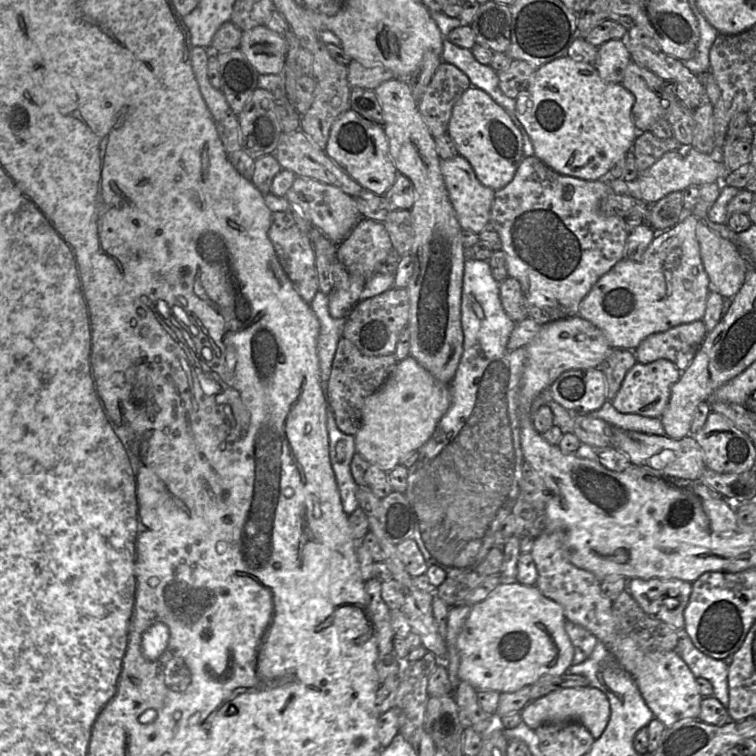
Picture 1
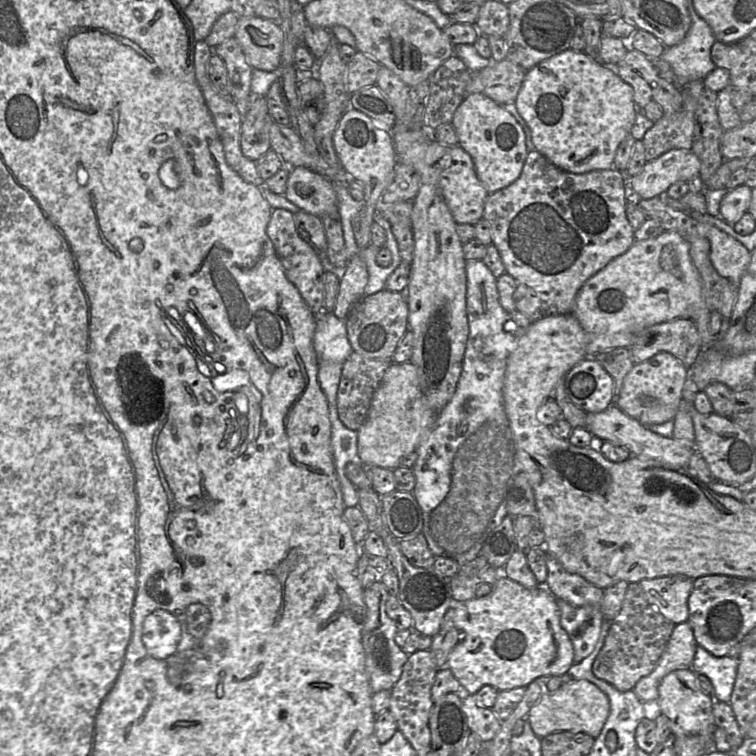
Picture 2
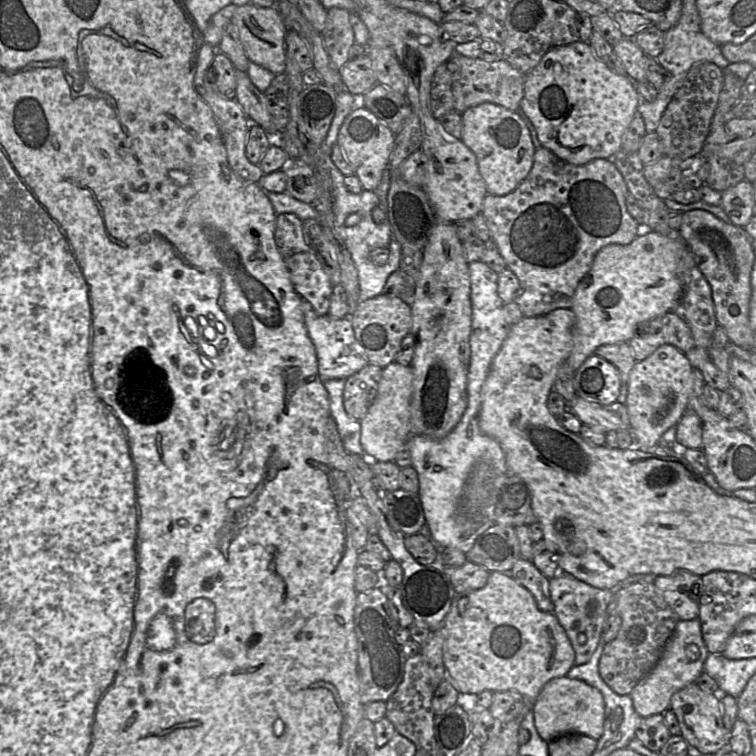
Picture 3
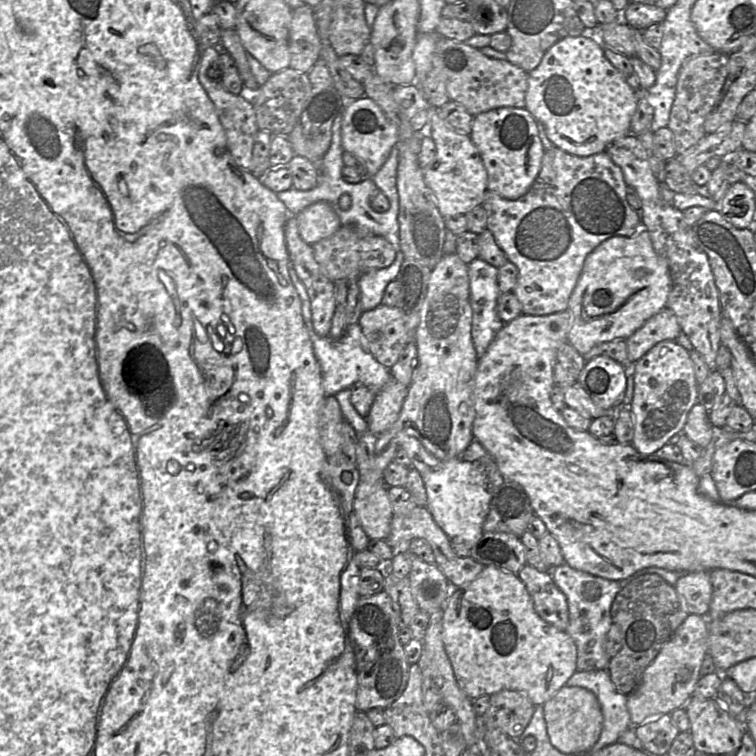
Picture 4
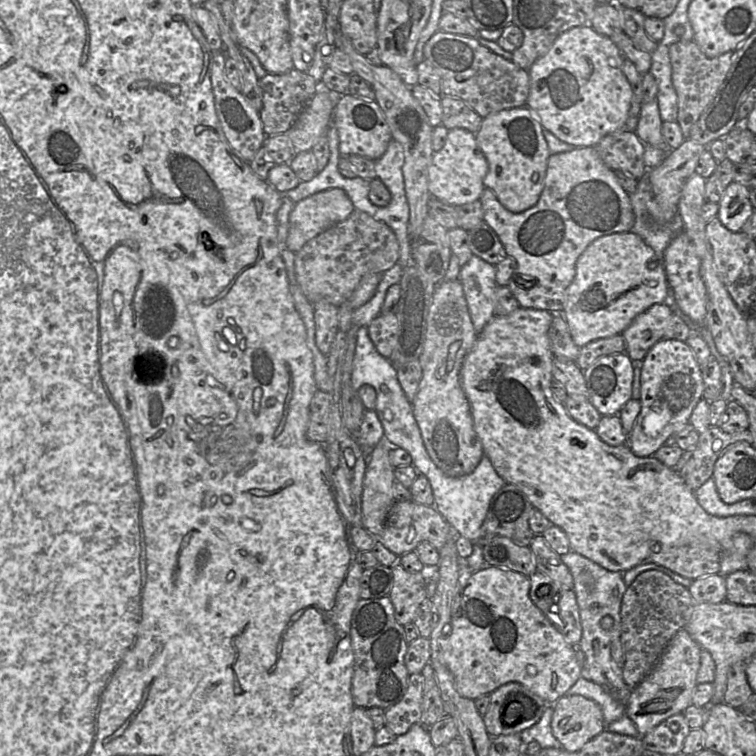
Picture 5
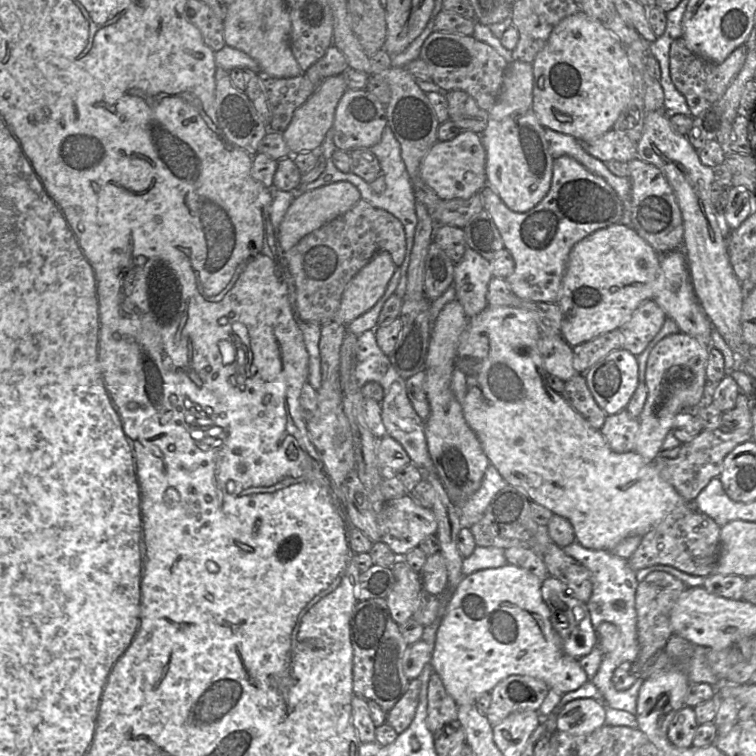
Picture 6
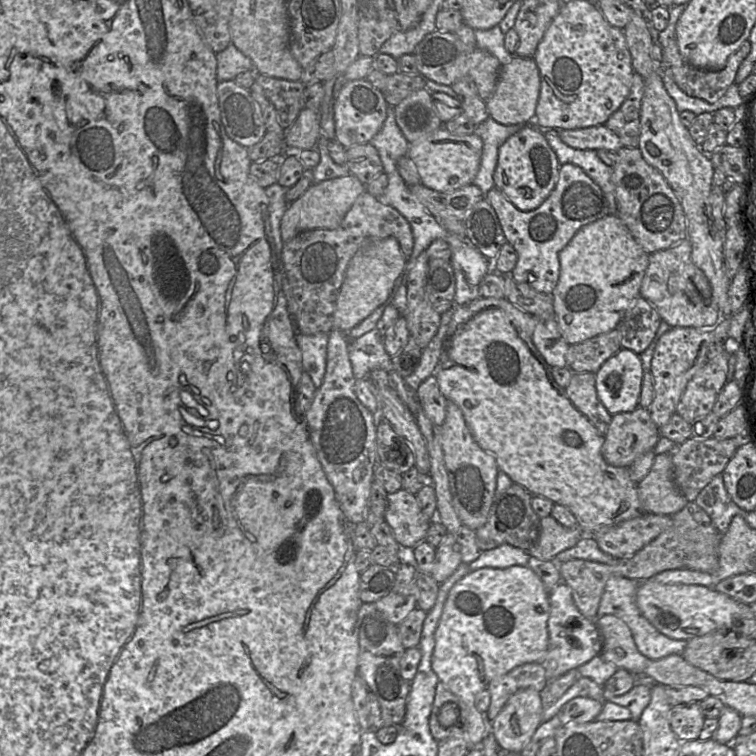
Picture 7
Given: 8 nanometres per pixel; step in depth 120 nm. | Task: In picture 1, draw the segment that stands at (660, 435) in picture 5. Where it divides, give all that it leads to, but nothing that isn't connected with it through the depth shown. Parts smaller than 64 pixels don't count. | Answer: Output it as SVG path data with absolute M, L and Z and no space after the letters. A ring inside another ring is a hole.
M658 359L648 364L637 362L626 374L611 403L620 413L660 418L669 402L672 387L678 382L681 374L682 371L667 359Z

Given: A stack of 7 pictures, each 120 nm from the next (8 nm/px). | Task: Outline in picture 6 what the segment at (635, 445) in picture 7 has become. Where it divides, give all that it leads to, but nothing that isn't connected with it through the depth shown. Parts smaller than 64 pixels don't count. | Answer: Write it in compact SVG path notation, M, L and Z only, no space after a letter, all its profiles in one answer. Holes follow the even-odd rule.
M624 409L617 414L608 415L599 431L613 452L634 451L639 420Z

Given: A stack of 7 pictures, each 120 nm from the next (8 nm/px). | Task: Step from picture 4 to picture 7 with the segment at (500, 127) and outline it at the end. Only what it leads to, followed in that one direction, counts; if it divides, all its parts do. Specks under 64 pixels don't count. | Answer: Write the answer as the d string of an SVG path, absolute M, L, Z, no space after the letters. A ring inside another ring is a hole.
M528 123L500 146L493 174L494 185L519 210L532 211L537 209L555 188L560 165L556 153L546 140L544 130Z

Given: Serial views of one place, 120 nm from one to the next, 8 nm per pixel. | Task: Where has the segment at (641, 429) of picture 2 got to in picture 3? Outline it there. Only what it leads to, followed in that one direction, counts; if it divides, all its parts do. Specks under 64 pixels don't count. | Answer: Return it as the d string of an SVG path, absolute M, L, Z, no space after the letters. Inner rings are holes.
M579 396L567 403L570 410L582 424L590 426L596 432L607 433L612 430L630 429L627 408L618 401L602 406L589 402Z

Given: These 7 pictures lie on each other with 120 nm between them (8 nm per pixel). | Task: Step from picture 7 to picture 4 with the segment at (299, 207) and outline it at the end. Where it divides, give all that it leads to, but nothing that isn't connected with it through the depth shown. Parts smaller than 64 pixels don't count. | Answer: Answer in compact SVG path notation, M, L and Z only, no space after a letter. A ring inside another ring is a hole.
M324 201L307 206L296 218L300 237L311 246L332 236L342 226L332 206Z

